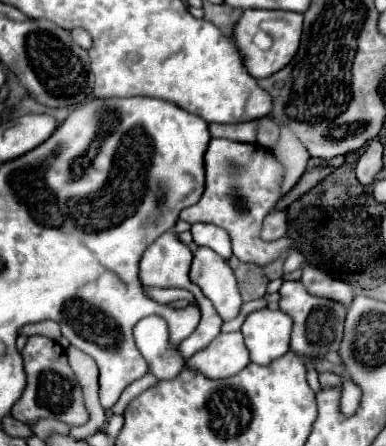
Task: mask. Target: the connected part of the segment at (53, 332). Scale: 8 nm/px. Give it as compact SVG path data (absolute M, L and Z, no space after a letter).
M42 320L42 322L34 322L34 324L24 326L20 330L20 334L26 334L26 336L40 334L40 336L46 336L46 338L52 338L54 342L58 342L60 340L60 326L54 320Z

